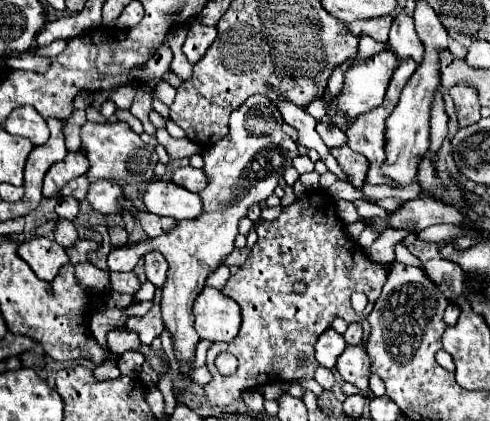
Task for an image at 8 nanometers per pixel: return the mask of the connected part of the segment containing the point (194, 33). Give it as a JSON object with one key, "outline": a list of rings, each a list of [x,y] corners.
{"outline":[[[195,20],[189,26],[189,34],[187,34],[185,44],[183,44],[183,54],[187,56],[187,60],[191,64],[199,62],[205,56],[207,48],[213,44],[215,36],[217,36],[217,28],[215,26],[205,26],[199,20]]]}

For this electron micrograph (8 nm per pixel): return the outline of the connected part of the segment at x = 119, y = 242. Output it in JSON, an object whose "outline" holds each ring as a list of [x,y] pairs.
{"outline":[[[109,226],[109,238],[111,238],[113,248],[127,244],[127,232],[123,226]]]}

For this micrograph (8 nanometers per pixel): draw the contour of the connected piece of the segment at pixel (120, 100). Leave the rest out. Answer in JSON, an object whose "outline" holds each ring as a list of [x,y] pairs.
{"outline":[[[135,84],[135,86],[121,86],[121,88],[117,88],[115,92],[111,92],[109,98],[115,102],[117,108],[121,108],[121,110],[129,110],[135,92],[137,92],[137,84]]]}

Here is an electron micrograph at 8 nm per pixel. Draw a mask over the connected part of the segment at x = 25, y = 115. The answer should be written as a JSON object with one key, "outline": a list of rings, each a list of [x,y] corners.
{"outline":[[[21,106],[13,110],[13,114],[5,122],[5,130],[15,136],[29,138],[35,146],[43,146],[49,138],[47,122],[33,106]]]}

